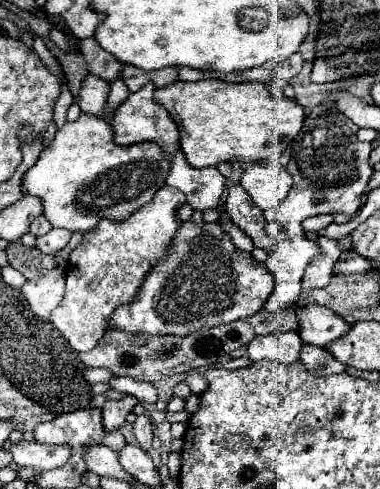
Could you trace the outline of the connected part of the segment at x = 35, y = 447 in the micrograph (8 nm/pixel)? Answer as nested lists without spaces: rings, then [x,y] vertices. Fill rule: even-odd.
[[[36,441],[12,443],[10,453],[18,467],[36,467],[36,471],[60,467],[60,463],[66,463],[68,459],[68,447],[52,447]]]

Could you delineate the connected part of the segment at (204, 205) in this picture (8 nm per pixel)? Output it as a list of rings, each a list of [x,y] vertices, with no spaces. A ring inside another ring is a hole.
[[[178,151],[166,185],[180,189],[186,195],[186,203],[194,211],[216,209],[224,191],[224,175],[218,169],[194,169],[186,163],[184,153]]]

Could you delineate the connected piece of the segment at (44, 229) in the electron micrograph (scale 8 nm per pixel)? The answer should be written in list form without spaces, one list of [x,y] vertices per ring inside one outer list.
[[[40,215],[40,217],[36,217],[36,219],[30,223],[28,233],[32,233],[34,237],[40,237],[40,235],[46,235],[50,229],[52,229],[52,225],[48,223],[48,219],[44,219],[44,215]]]

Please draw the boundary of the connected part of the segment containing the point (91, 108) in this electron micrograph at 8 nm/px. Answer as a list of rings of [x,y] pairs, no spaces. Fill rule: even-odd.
[[[86,75],[86,79],[82,81],[82,89],[78,93],[80,109],[84,113],[100,115],[104,105],[106,105],[108,91],[110,91],[110,83],[104,83],[104,81],[96,79],[94,75]]]

